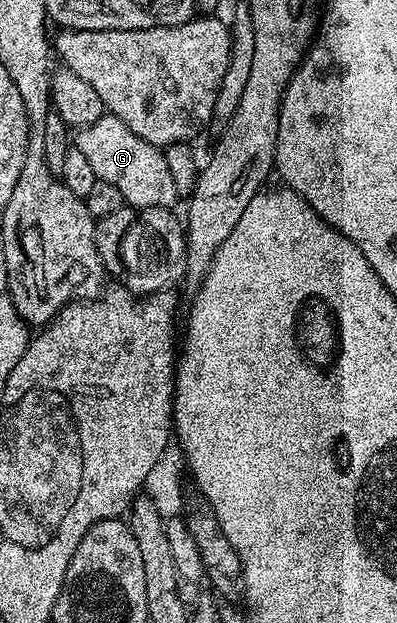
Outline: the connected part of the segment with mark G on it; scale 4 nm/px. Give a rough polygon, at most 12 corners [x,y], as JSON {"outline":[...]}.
{"outline":[[120,119],[81,127],[77,150],[125,205],[179,201],[165,153]]}

